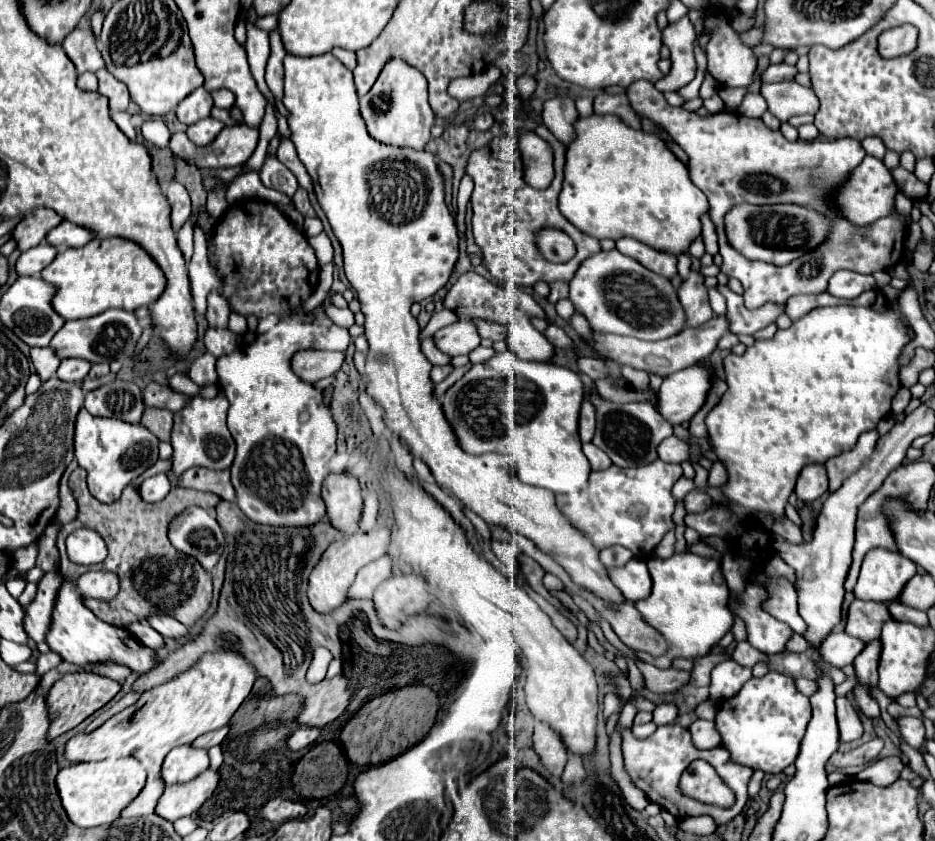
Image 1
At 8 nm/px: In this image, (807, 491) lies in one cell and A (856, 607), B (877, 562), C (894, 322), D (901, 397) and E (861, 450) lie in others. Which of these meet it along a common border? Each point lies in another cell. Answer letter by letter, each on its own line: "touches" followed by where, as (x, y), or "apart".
A: apart
B: apart
C: touches (802, 469)
D: apart
E: touches (827, 475)

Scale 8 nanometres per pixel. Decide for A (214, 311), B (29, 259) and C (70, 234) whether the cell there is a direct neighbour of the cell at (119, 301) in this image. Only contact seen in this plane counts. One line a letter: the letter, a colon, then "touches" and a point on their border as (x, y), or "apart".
A: apart
B: touches (49, 264)
C: touches (77, 246)

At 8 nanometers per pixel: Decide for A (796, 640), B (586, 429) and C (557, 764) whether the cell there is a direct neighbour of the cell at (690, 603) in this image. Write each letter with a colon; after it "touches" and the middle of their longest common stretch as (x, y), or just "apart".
A: apart
B: apart
C: apart

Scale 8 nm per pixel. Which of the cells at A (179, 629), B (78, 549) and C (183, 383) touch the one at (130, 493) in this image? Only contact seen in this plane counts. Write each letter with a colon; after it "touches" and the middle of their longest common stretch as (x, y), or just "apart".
A: touches (170, 616)
B: touches (97, 533)
C: apart

